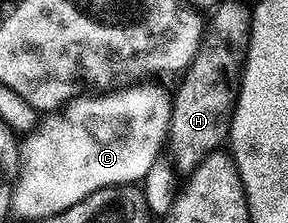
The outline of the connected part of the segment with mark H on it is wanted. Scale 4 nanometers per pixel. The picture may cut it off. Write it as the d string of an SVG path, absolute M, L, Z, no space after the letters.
M219 28L214 32L212 29L211 34L217 37L213 50L204 51L189 66L180 79L177 94L172 95L167 158L173 170L181 176L191 175L206 156L226 145L229 125L233 122L233 108L237 105L237 90L241 87L246 47L235 45Z

